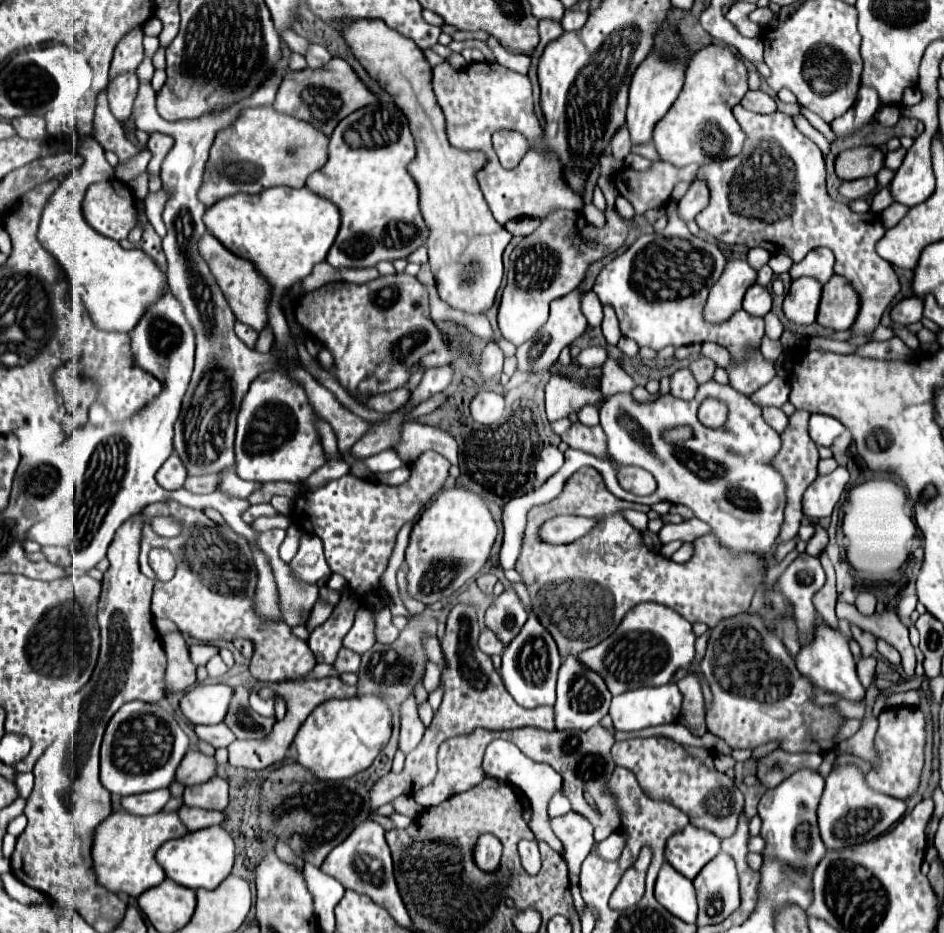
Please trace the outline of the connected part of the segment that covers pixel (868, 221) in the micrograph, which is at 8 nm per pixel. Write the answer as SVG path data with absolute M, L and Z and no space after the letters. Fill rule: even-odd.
M736 105L734 117L744 129L746 141L740 155L700 167L700 175L706 177L710 187L710 203L696 215L698 227L722 243L746 245L748 249L762 247L770 255L784 253L794 263L802 261L814 247L828 247L836 257L834 275L852 283L860 299L860 309L850 327L852 337L848 343L860 345L872 341L882 311L900 291L892 265L874 249L876 241L884 235L880 217L874 213L852 213L846 203L834 201L828 195L822 151L796 129L790 115L780 111L760 115ZM776 167L782 169L782 193L776 185L764 179L768 177L768 171ZM780 197L782 211L774 211Z

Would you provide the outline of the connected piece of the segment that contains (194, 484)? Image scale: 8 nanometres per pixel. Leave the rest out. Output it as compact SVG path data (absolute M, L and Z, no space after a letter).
M204 475L204 477L188 477L184 483L184 489L190 493L212 493L216 491L218 475Z

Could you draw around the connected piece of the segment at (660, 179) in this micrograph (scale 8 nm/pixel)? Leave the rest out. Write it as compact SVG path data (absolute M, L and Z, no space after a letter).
M654 161L646 171L634 171L626 167L614 175L614 187L634 205L636 215L642 215L648 209L666 205L670 201L674 185L692 179L696 175L696 169L698 165L680 169L662 161Z

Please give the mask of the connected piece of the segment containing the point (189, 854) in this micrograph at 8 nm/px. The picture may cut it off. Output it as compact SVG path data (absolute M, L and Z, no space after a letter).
M220 825L206 827L200 831L186 833L184 837L170 839L160 845L156 851L156 859L160 867L164 869L166 877L188 887L188 889L214 889L218 887L232 871L234 865L234 841L228 831L224 831Z

